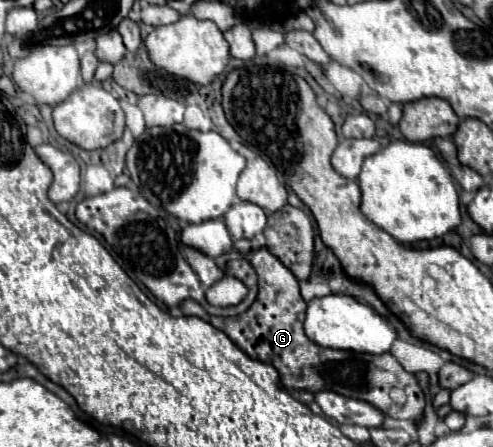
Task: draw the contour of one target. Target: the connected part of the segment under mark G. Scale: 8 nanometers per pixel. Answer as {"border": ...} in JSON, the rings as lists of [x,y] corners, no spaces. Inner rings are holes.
{"border":[[[265,247],[247,253],[245,259],[251,263],[251,267],[257,271],[259,277],[259,295],[245,313],[237,317],[211,317],[197,301],[185,299],[181,303],[183,315],[195,315],[199,319],[207,319],[207,323],[221,329],[251,359],[273,365],[281,375],[283,387],[289,391],[301,391],[301,389],[311,393],[335,391],[345,397],[367,401],[377,409],[381,409],[385,415],[391,415],[395,419],[413,421],[423,415],[425,397],[417,385],[417,379],[411,373],[407,373],[391,353],[369,355],[355,351],[337,351],[309,341],[307,335],[303,333],[307,303],[299,295],[299,281],[295,279],[295,275],[283,263],[279,263],[279,259],[275,259],[275,255],[271,255]],[[393,387],[405,391],[407,399],[403,405],[395,403],[389,397],[389,391]]]}

